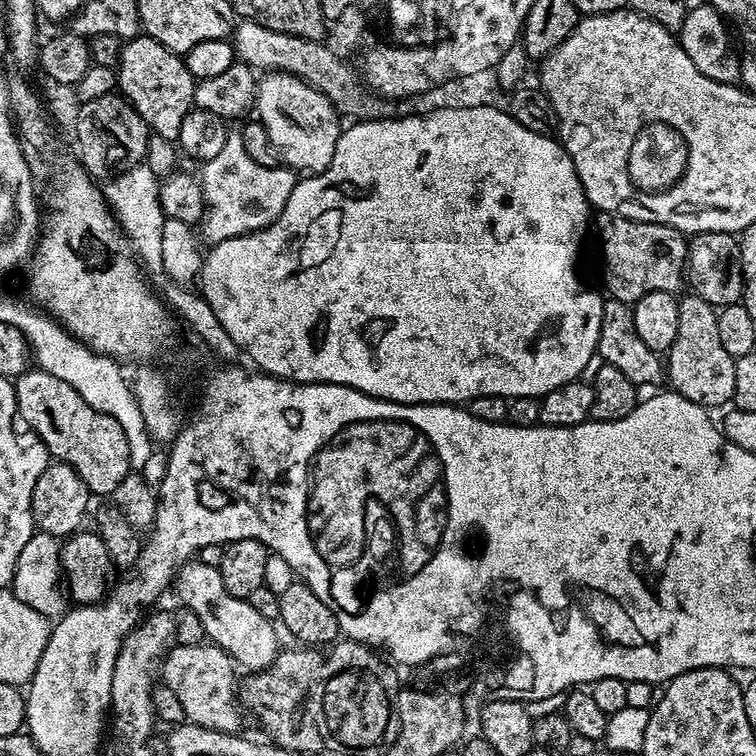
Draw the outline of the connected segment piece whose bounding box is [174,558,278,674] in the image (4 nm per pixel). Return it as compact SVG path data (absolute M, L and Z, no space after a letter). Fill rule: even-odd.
M198 558L180 565L174 577L174 592L180 595L180 604L194 610L202 621L205 637L216 647L232 657L241 669L249 668L255 674L271 669L276 660L276 628L273 621L262 618L249 599L234 598L226 586L222 586L222 574L219 568L206 566ZM244 667L244 668L243 668Z

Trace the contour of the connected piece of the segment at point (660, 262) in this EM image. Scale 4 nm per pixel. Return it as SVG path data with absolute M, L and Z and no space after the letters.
M612 212L599 213L594 228L595 224L600 239L600 260L604 263L604 284L611 299L631 306L651 292L676 294L680 287L685 287L689 255L685 233L665 224L631 220Z

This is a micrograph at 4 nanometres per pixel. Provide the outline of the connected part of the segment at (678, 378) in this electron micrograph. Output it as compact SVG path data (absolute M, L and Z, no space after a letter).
M699 294L681 295L678 306L678 338L674 338L674 346L666 353L666 380L669 380L671 391L677 392L682 398L694 402L698 406L715 410L719 404L728 404L734 394L734 366L736 361L722 346L718 335L717 309L706 302Z

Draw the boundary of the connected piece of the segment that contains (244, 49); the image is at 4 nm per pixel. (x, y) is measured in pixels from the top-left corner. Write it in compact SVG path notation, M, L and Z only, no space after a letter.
M240 20L230 37L237 57L249 64L253 70L266 72L289 72L300 80L305 80L314 90L318 90L336 107L341 117L353 116L353 121L391 120L397 115L397 105L368 91L361 77L347 64L345 57L335 52L327 43L319 40L298 38L292 34L278 34L276 30L266 30L256 22Z

